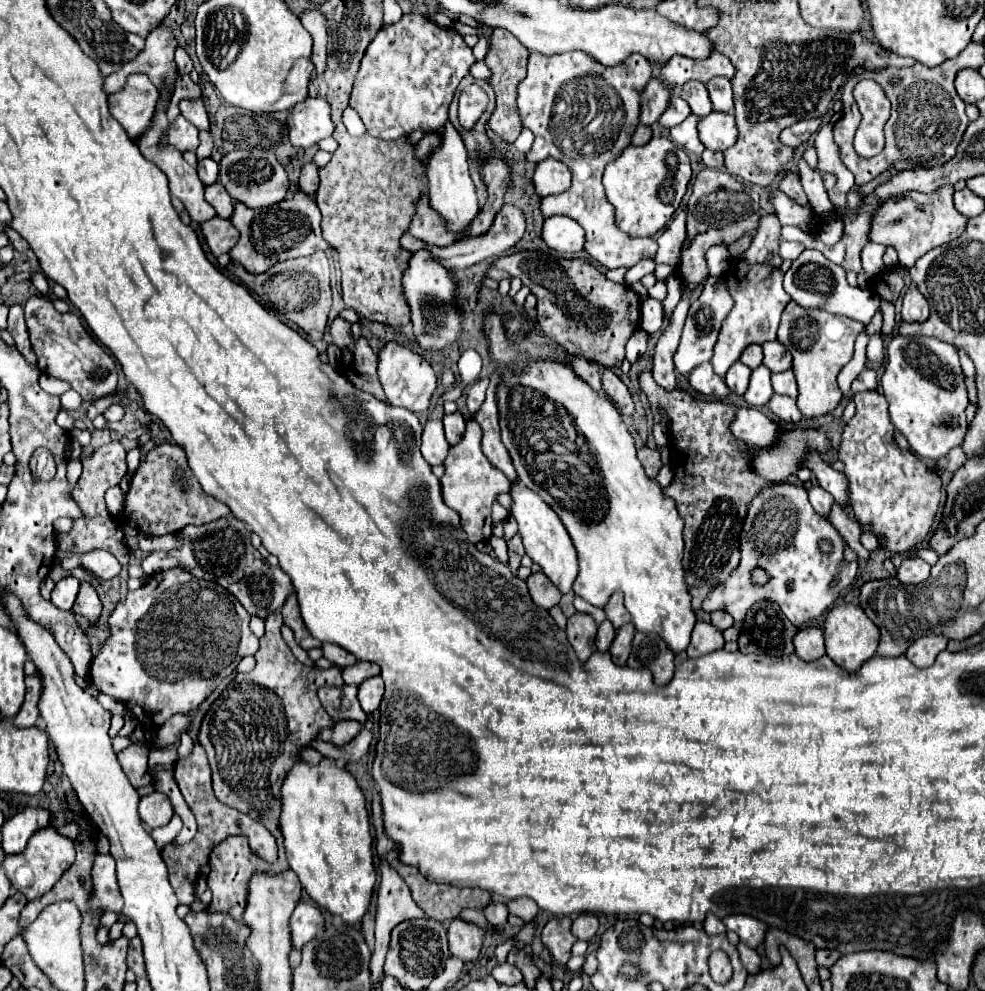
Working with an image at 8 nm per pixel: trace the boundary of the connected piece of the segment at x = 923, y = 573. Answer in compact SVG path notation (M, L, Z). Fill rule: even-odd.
M911 556L911 558L905 558L903 564L899 566L897 578L903 584L921 584L929 578L929 572L931 572L931 566L927 562L923 562L917 556Z

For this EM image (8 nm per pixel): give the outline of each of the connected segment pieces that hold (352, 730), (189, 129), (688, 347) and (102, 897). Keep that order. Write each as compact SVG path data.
M343 720L343 722L337 722L333 728L327 728L319 734L319 738L323 742L331 742L335 746L345 746L347 742L351 742L361 730L361 724L355 722L355 720Z
M177 116L169 128L169 144L179 152L195 150L199 146L199 130L193 128L193 124L183 116Z
M709 276L705 286L703 286L701 296L689 308L689 316L687 316L683 336L681 336L681 342L679 342L679 350L675 354L675 366L683 376L687 376L695 366L711 360L721 322L725 320L725 316L729 314L731 308L733 308L733 298L729 296L725 276Z
M99 854L93 864L93 896L89 898L89 908L93 912L121 912L123 898L119 892L117 876L115 876L115 860L109 854Z

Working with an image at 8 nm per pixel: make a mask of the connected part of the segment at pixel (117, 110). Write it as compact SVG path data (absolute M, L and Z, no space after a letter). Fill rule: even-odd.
M133 74L119 92L109 94L109 110L123 124L125 132L137 138L149 128L157 100L157 86L145 74Z

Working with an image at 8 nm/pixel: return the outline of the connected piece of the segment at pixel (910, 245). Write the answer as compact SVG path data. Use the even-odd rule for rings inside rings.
M943 184L941 188L937 188L937 192L931 192L931 194L915 192L915 198L903 196L901 200L903 204L881 204L875 210L871 220L869 240L883 246L893 246L899 252L899 262L907 268L911 268L929 250L961 236L961 232L967 226L967 218L959 214L953 206L949 184Z

